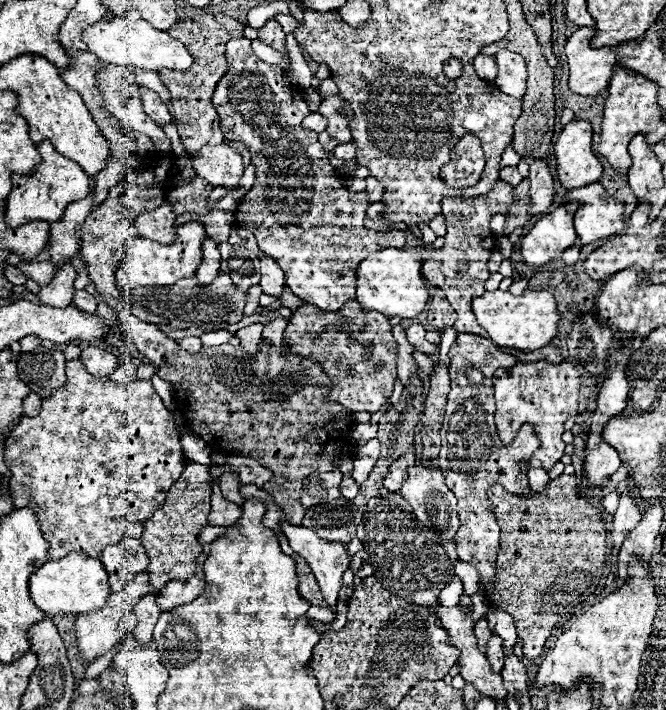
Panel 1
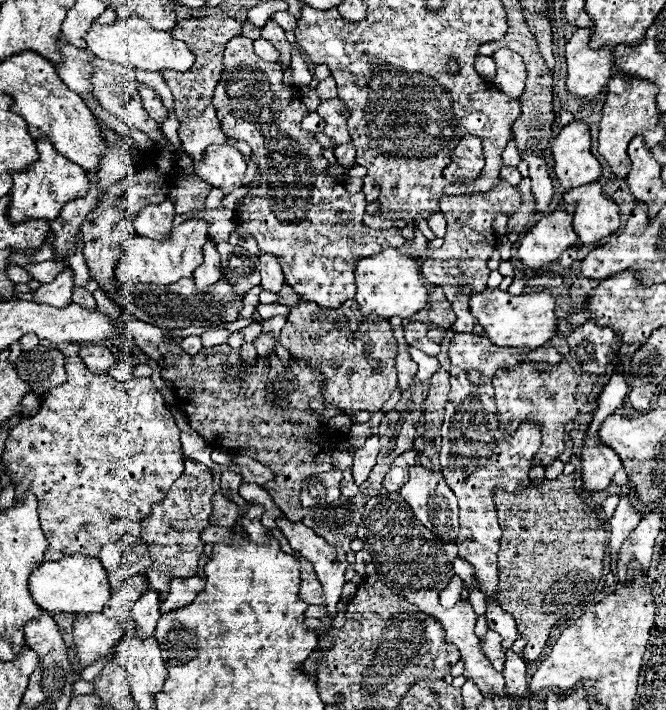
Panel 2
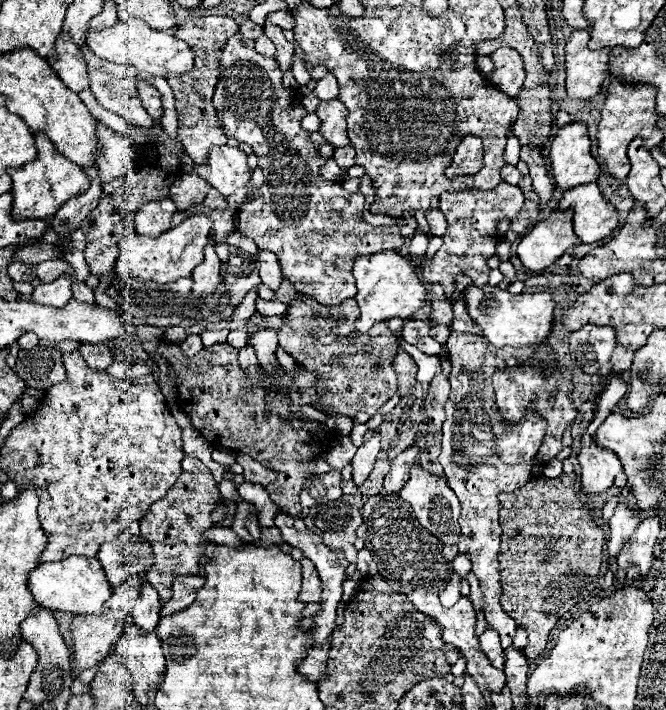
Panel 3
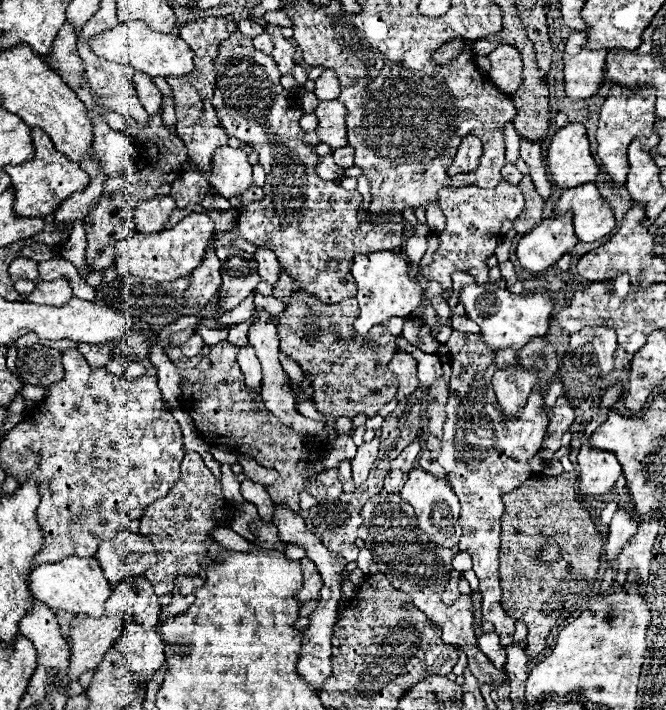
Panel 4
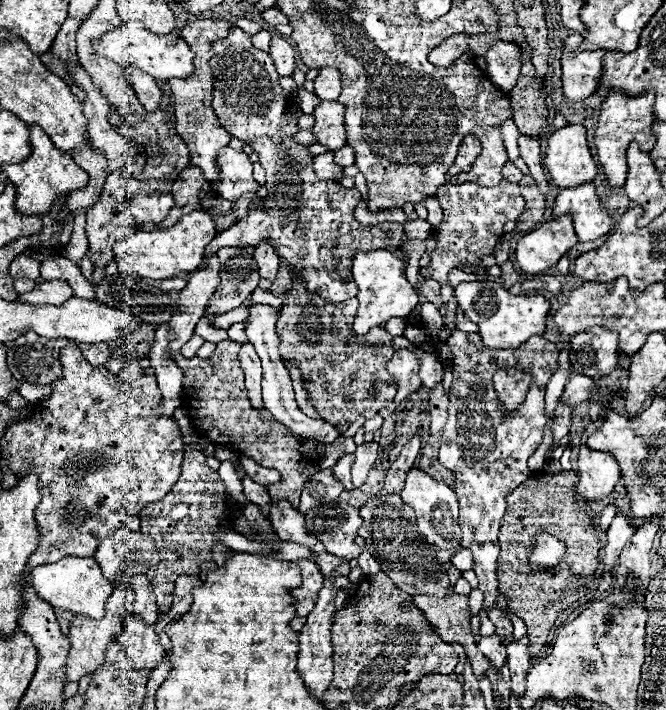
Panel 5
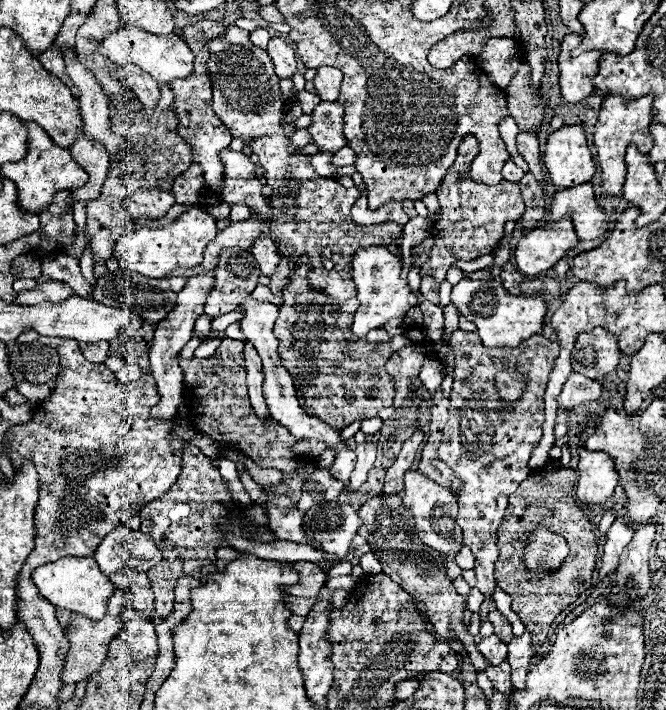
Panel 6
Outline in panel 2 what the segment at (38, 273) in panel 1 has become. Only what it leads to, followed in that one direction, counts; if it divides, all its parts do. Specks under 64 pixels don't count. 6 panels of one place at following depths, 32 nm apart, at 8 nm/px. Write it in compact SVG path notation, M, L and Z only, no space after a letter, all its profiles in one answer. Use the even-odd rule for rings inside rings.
M46 260L46 262L40 262L40 264L26 264L26 266L24 266L24 270L26 270L34 280L38 280L40 284L52 282L64 268L66 268L64 262L54 262L54 260Z

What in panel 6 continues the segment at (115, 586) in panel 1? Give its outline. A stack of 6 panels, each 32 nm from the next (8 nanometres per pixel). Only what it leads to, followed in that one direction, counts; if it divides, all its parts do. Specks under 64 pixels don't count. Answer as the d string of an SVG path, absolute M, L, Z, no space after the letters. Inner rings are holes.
M120 526L100 542L94 560L98 562L100 570L110 576L120 572L120 568L146 572L148 568L156 566L162 556L150 536L130 530L128 526Z

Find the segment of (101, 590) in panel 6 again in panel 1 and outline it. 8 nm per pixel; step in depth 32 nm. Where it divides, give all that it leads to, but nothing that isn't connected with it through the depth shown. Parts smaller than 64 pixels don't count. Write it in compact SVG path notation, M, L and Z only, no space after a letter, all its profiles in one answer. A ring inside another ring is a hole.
M72 552L66 558L50 560L30 578L30 598L46 614L86 614L106 604L110 596L108 576L98 558Z

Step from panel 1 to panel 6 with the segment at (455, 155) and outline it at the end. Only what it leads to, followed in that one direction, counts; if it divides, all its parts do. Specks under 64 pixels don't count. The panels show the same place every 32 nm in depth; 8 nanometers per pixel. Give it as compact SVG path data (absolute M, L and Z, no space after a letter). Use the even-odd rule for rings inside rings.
M466 136L458 146L456 162L448 168L444 182L436 190L442 208L442 220L432 230L436 244L430 250L428 262L420 268L422 276L432 276L438 282L444 282L446 272L456 264L456 260L476 260L482 254L492 254L504 236L504 224L508 220L518 220L524 212L524 200L520 196L518 184L502 180L496 186L484 186L472 180L460 180L460 174L470 170L470 164L478 152L478 140L474 136Z

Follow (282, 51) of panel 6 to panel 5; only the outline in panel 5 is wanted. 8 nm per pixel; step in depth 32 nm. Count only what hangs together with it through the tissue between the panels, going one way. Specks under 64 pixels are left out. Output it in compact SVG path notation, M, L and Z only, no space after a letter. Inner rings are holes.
M270 28L272 32L272 42L270 42L270 56L276 64L276 70L280 76L290 76L296 68L296 52L290 42L286 42L276 28Z

